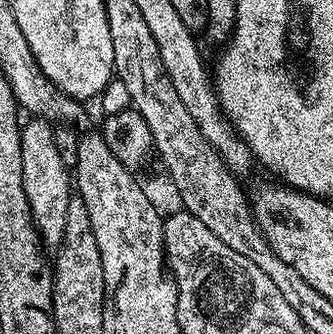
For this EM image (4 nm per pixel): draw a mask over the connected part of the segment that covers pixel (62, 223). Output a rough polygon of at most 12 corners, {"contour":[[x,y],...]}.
{"contour":[[53,124],[22,127],[22,185],[41,244],[59,248],[74,196]]}

